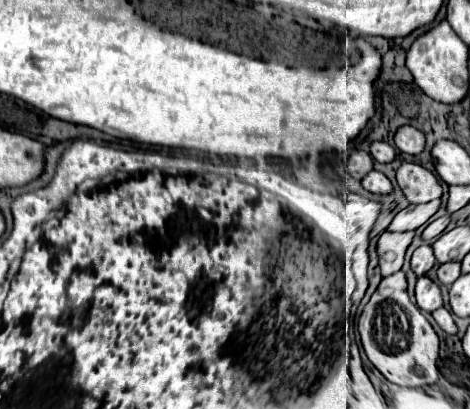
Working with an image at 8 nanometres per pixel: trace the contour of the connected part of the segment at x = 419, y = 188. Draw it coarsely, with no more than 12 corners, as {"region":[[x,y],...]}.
{"region":[[402,162],[396,182],[410,204],[442,196],[438,178]]}

